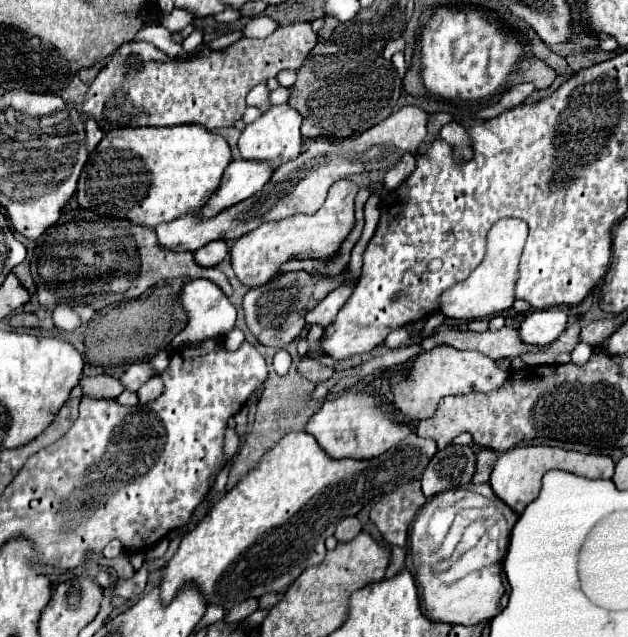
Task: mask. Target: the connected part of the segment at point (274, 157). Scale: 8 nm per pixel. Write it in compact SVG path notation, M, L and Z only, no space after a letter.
M289 104L283 106L271 106L269 112L265 112L263 116L259 116L253 124L249 124L241 138L239 138L239 152L243 160L257 160L257 162L269 162L271 166L277 168L277 164L281 162L289 162L295 160L301 154L301 114L297 114L297 110L293 110Z

